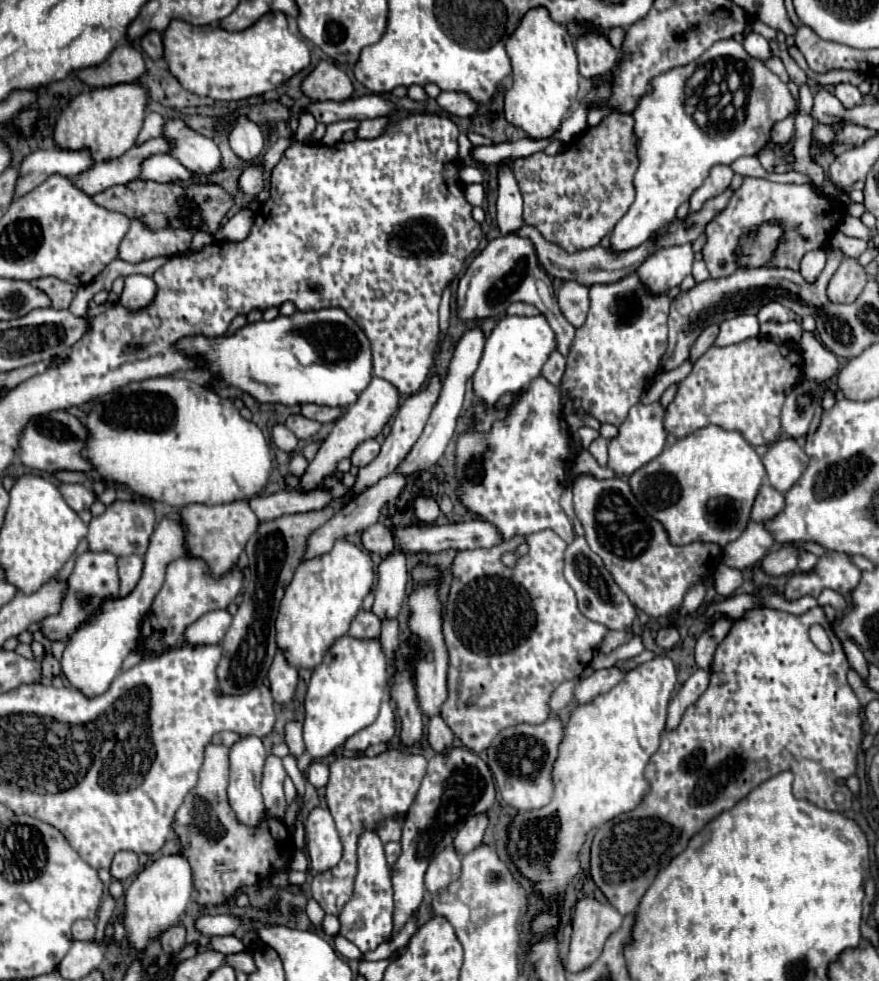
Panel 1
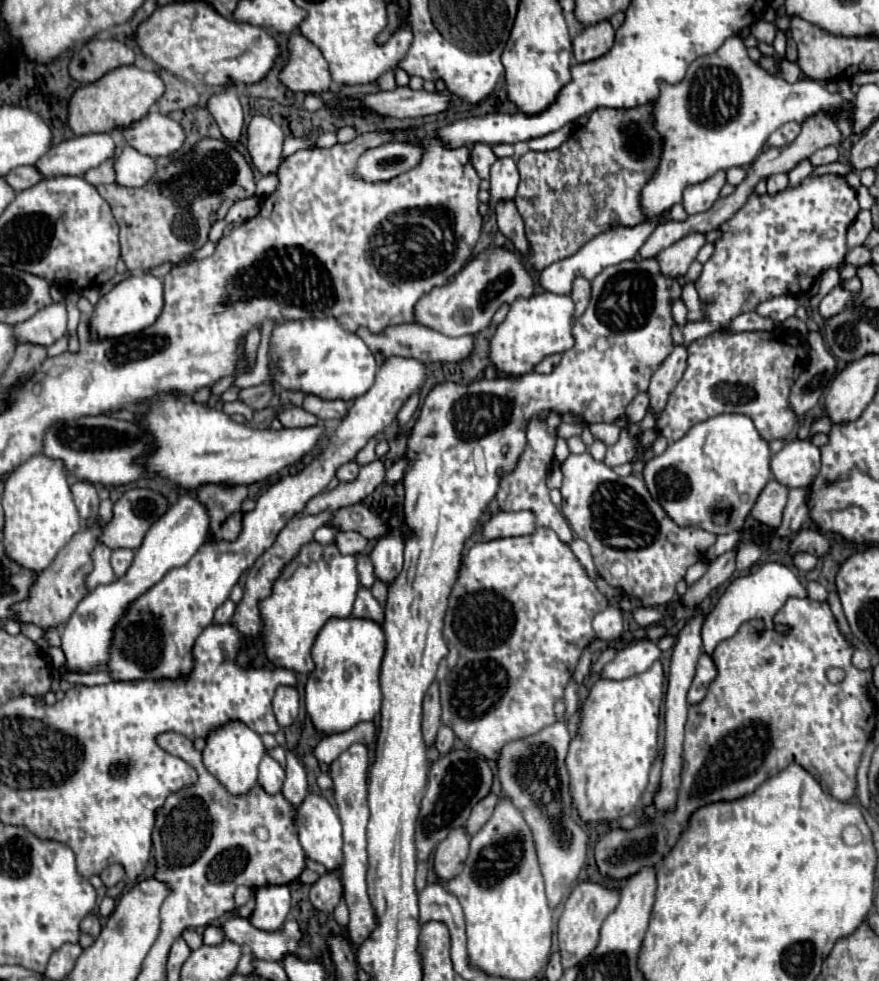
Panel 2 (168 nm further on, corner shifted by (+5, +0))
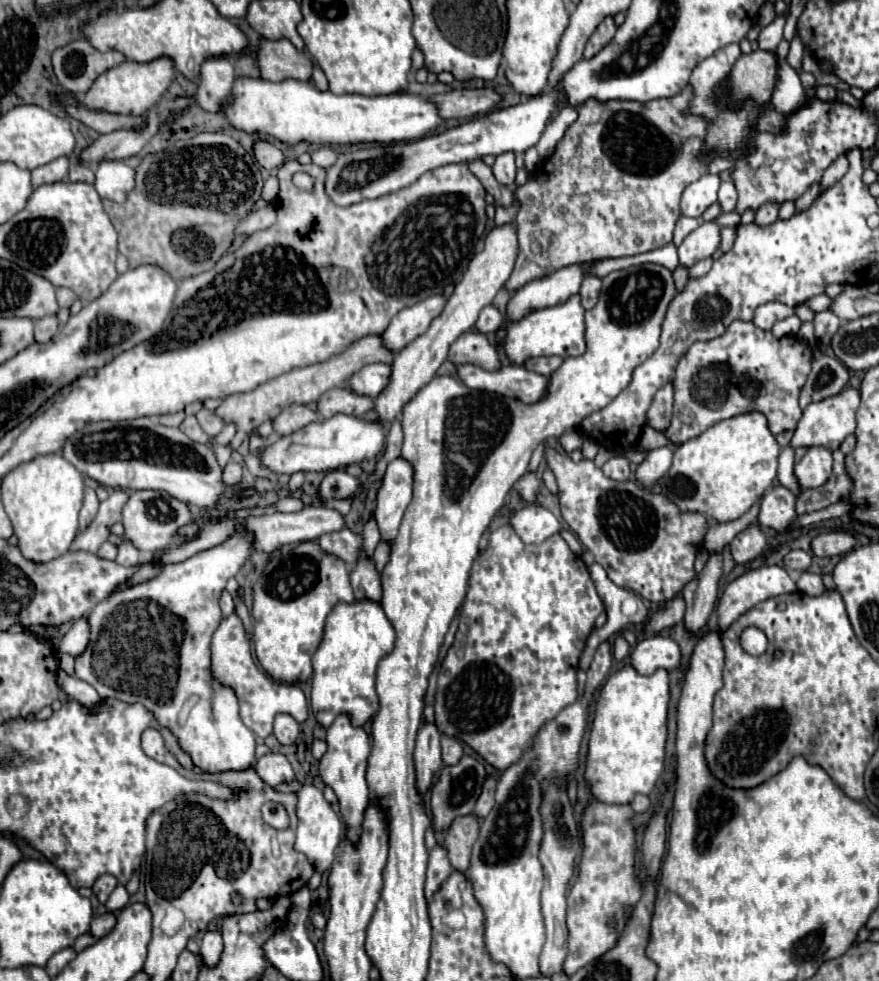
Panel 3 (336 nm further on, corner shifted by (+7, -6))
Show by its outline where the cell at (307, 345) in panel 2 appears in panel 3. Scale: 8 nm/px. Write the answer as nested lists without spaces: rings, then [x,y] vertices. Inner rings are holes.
[[[366,364],[352,378],[348,378],[348,390],[356,390],[356,394],[368,394],[370,398],[378,396],[390,378],[388,364]]]

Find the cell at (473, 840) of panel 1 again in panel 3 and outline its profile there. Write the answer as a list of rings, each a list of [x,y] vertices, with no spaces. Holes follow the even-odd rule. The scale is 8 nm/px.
[[[488,776],[486,782],[484,782],[484,788],[482,788],[482,794],[480,794],[478,802],[476,802],[476,808],[474,808],[474,814],[476,814],[478,820],[486,818],[488,812],[492,810],[492,806],[494,806],[494,790],[496,790],[496,778]]]

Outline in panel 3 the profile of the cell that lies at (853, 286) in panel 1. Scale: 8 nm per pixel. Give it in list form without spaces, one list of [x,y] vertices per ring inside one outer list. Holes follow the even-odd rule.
[[[824,310],[824,312],[818,312],[814,316],[816,338],[822,346],[830,344],[830,338],[838,330],[838,326],[840,326],[840,318],[836,318],[836,314],[832,314],[832,310]]]

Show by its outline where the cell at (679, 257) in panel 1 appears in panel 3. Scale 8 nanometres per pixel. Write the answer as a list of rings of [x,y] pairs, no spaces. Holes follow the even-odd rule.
[[[702,222],[686,240],[678,246],[680,266],[690,268],[702,258],[710,258],[720,244],[720,226],[714,222]]]

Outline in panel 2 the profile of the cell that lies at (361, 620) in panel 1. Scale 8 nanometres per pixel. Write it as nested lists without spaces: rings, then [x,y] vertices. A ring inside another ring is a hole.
[[[364,586],[358,588],[352,616],[370,616],[370,620],[378,620],[378,624],[382,624],[382,620],[384,620],[384,608],[372,596],[370,588],[364,588]]]

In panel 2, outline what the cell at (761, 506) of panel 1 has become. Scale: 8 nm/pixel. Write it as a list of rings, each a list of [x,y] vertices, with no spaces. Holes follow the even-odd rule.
[[[770,480],[766,488],[760,492],[752,516],[772,528],[778,528],[782,524],[782,512],[788,500],[788,488],[782,486],[778,480]]]

